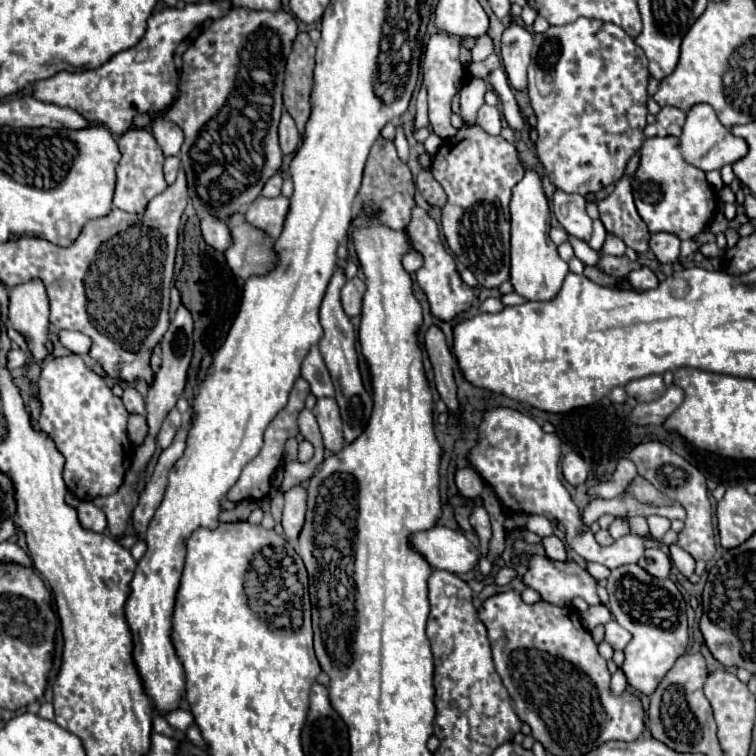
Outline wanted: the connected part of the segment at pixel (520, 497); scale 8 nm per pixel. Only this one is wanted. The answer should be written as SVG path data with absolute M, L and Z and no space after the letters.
M493 408L483 412L483 420L479 424L479 440L477 446L471 448L467 460L471 468L481 476L481 480L495 490L503 506L503 514L509 518L513 514L539 514L549 522L557 522L565 526L567 544L583 556L587 562L601 562L607 568L617 568L623 564L633 564L641 558L645 544L641 536L627 534L615 540L615 546L601 548L595 542L595 536L589 528L583 528L581 512L573 504L569 492L559 482L559 456L561 456L561 440L557 434L547 434L541 426L529 416L513 410L513 408Z

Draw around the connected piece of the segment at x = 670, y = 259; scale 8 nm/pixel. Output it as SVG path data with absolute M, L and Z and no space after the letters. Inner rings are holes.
M667 232L651 234L651 240L649 240L649 248L661 264L673 264L679 260L679 244L681 244L679 238Z

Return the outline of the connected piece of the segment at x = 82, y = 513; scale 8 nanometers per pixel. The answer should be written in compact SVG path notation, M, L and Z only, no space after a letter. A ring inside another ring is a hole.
M81 502L77 506L77 514L79 514L81 526L89 532L103 532L107 528L105 514L93 502Z

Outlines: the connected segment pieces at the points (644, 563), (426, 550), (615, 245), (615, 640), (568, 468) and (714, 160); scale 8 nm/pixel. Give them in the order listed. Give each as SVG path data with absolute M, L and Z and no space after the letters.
M647 548L643 558L639 560L639 566L645 568L655 578L667 578L673 562L671 562L669 554L663 552L661 548Z
M447 526L417 532L411 536L411 544L437 570L465 574L479 562L477 548L461 532Z
M607 234L601 252L603 252L603 254L611 254L611 256L623 256L623 254L625 254L625 248L627 248L625 242L621 242L621 240L619 240L617 236L613 236L613 234Z
M611 620L605 626L605 640L611 644L613 650L623 650L631 642L631 634L623 626L619 626L615 620Z
M574 451L569 452L565 458L563 458L563 476L569 484L573 486L579 486L585 482L585 478L588 478L589 474L589 462L583 460L583 456L575 454Z
M697 104L687 112L687 120L685 120L683 134L681 134L681 152L689 164L693 164L705 172L721 170L725 164L733 164L733 162L741 160L747 154L747 150L749 150L747 142L743 138L733 136L731 130L719 122L715 110L709 104Z

